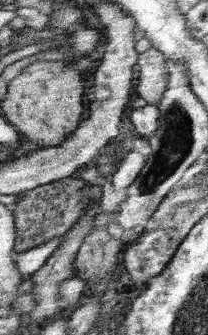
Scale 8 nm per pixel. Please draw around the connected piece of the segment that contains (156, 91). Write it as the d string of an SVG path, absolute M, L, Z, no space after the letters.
M152 45L140 53L135 69L137 76L135 95L147 101L148 105L158 107L168 88L169 71L170 62L159 48Z

